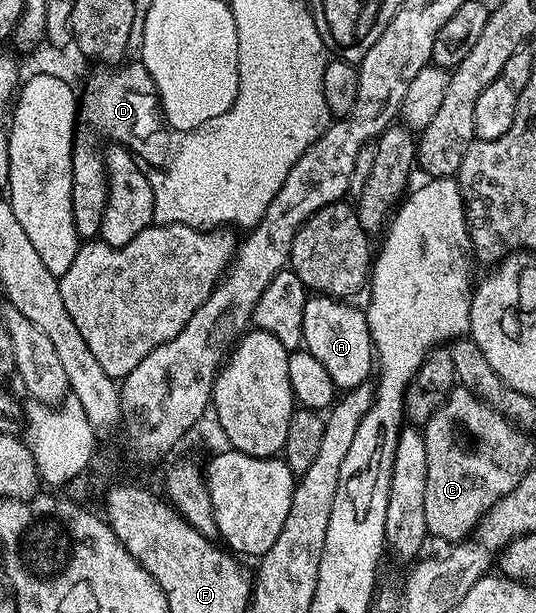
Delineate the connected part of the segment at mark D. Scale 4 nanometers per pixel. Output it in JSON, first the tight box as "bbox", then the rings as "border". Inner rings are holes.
{"bbox":[73,61,169,241],"border":[[[142,61],[131,62],[100,66],[96,75],[88,77],[87,88],[81,91],[73,145],[73,225],[83,241],[98,236],[105,217],[107,168],[103,139],[130,149],[152,168],[162,168],[169,159],[168,132],[155,82]]]}

